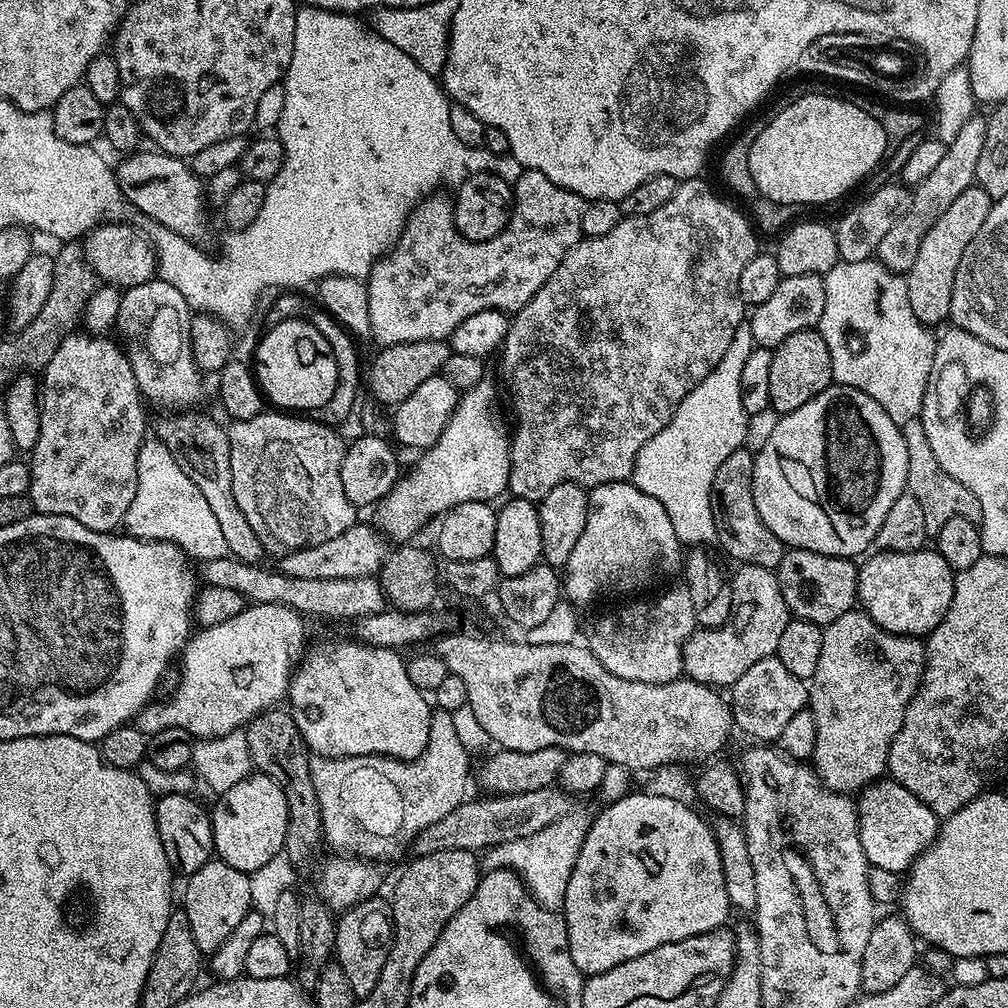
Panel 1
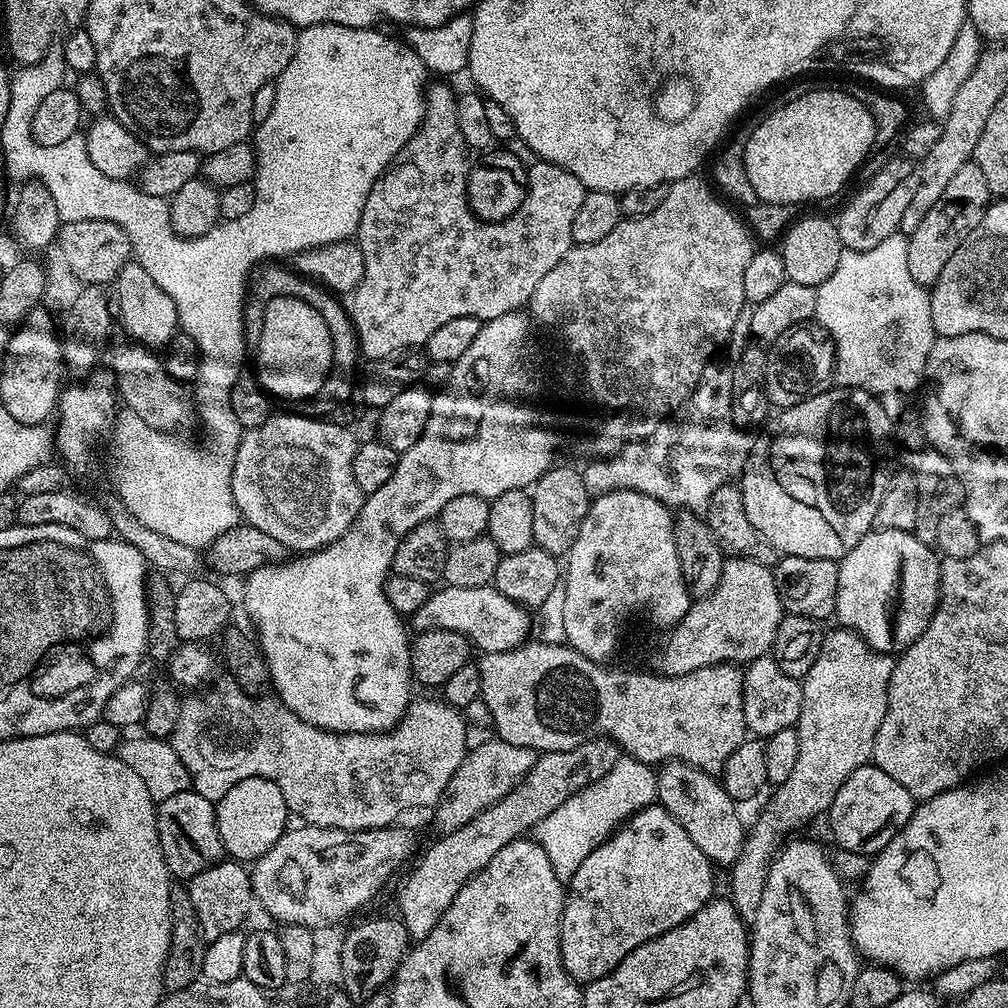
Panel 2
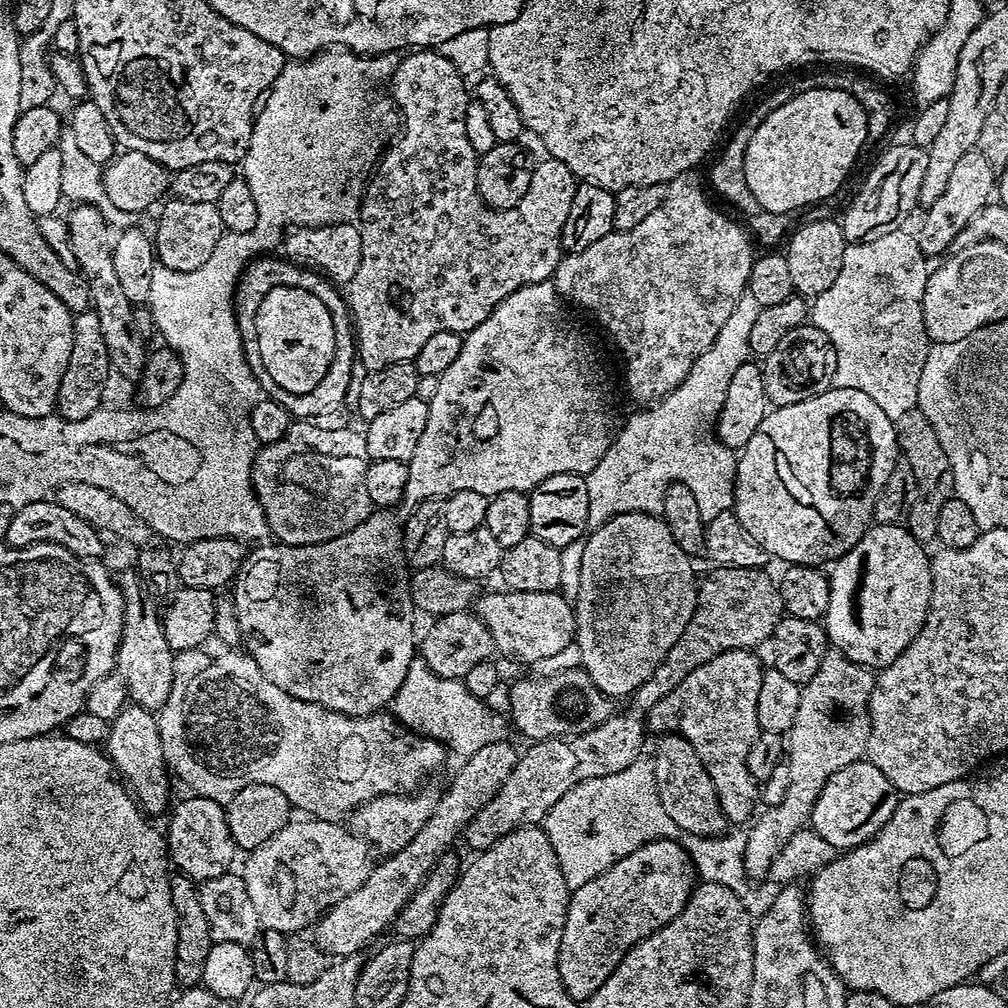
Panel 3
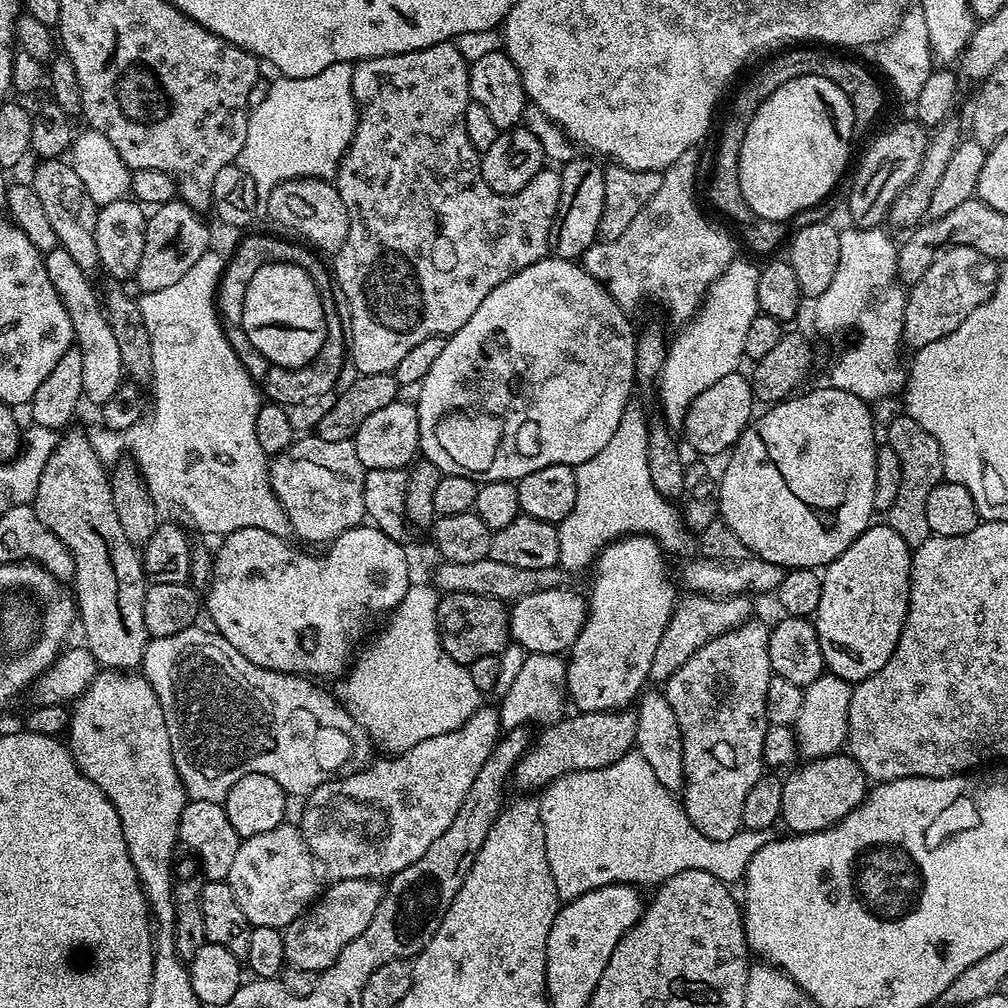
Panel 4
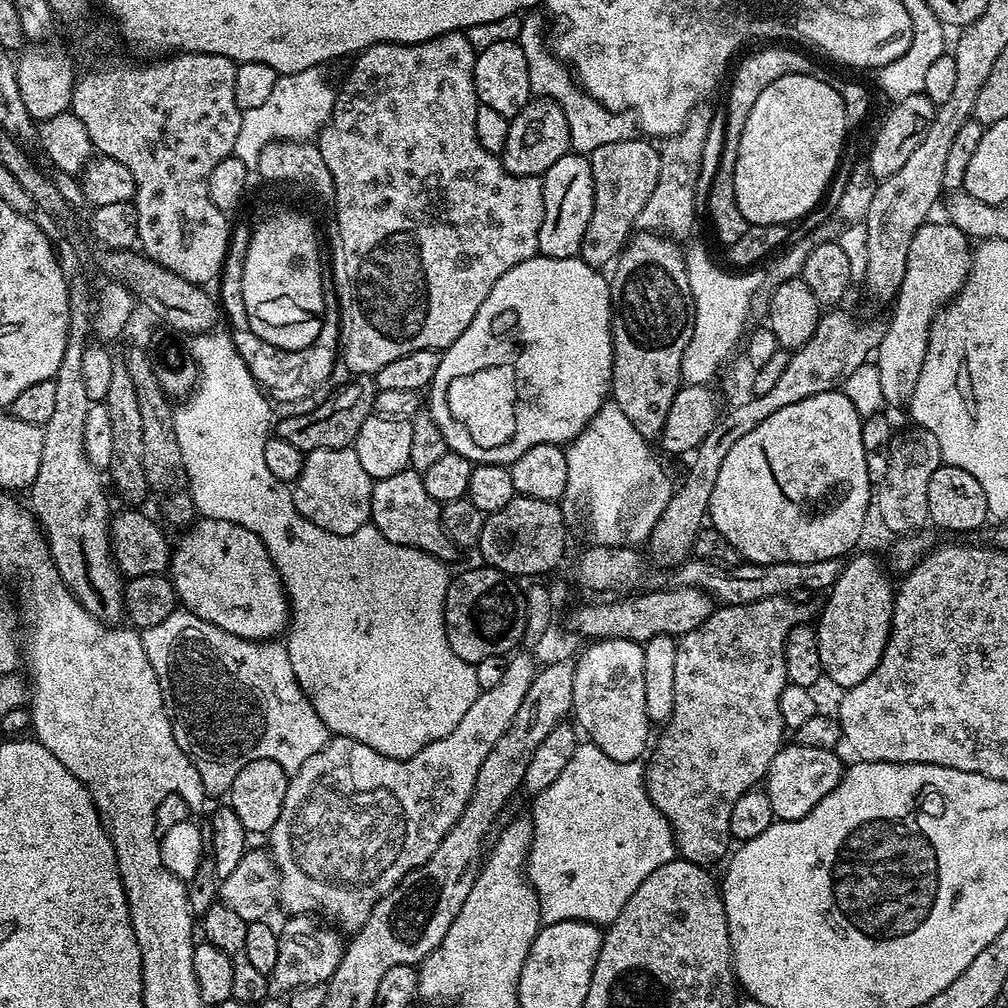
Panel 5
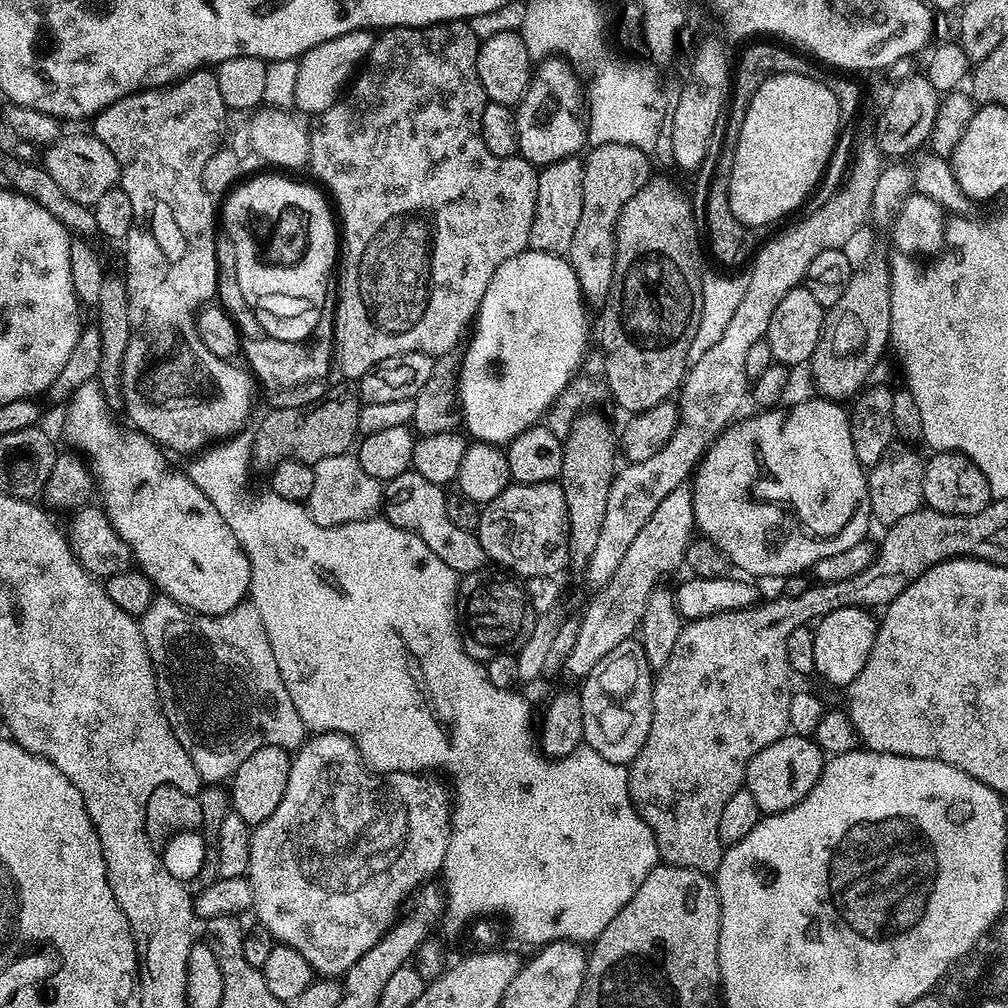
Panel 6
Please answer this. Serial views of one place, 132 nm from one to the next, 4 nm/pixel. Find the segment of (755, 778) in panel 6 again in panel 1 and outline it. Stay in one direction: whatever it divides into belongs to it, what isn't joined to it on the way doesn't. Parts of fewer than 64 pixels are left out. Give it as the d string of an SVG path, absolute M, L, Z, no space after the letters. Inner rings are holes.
M891 778L872 781L859 789L855 797L856 817L858 818L858 834L862 842L862 850L866 854L869 865L882 870L890 870L897 874L907 873L940 831L941 821L906 786Z

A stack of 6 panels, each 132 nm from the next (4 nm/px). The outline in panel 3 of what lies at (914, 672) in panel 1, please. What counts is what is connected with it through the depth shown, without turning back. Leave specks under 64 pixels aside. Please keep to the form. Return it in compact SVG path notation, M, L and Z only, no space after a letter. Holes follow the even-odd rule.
M829 651L818 666L818 674L800 689L794 726L786 734L786 760L824 760L824 777L828 780L842 766L861 759L868 751L866 698L870 698L873 683L869 669L850 662L841 652Z

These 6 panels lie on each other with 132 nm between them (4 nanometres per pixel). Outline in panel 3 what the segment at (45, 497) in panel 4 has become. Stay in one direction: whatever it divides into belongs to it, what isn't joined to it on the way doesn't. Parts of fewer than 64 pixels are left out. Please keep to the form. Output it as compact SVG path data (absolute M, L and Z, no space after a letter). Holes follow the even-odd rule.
M135 571L116 572L116 587L124 596L124 621L120 644L116 648L115 675L120 677L124 689L128 691L131 703L140 708L159 710L170 698L170 686L174 666L172 647L166 642L166 634L162 627L162 616L151 599L146 595L140 577Z

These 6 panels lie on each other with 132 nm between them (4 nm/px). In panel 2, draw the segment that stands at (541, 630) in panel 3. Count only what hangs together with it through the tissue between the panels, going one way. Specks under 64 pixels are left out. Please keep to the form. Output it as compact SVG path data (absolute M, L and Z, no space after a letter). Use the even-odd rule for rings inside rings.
M440 586L440 589L433 591L426 598L426 602L422 602L422 606L410 617L410 624L413 629L427 630L430 628L445 628L446 630L454 630L458 634L467 636L469 641L481 653L485 652L501 652L502 650L510 650L517 648L519 644L525 643L529 639L528 631L532 628L533 613L529 611L523 604L515 604L510 598L506 598L506 594L502 594L495 586L486 588L453 588L451 586Z

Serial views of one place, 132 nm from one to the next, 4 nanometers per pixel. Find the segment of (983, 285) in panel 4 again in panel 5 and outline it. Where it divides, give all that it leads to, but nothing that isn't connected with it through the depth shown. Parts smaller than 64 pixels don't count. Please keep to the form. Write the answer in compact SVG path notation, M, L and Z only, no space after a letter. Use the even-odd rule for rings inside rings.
M926 222L923 224L923 226L914 234L914 240L910 242L910 252L906 258L906 274L902 278L902 286L899 290L897 290L895 301L891 305L891 308L893 307L892 317L890 317L889 320L886 320L886 327L884 329L882 342L878 345L874 353L874 364L876 360L876 384L880 387L881 398L884 399L885 402L892 408L900 408L903 404L904 407L911 405L912 395L918 386L918 374L922 374L922 362L928 353L928 335L932 329L932 322L936 319L937 312L941 311L942 305L945 302L951 302L956 299L957 294L962 290L962 286L968 281L968 271L972 265L973 249L971 247L968 248L968 244L970 244L969 236L967 236L967 234L965 234L962 230L958 230L958 226L954 226L953 224L947 222L941 222L941 224L932 223L933 222Z

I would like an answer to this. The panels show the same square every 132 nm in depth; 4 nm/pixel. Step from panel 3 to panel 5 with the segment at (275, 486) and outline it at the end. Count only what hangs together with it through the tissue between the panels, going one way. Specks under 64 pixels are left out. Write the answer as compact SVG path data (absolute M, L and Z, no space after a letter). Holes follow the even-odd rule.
M355 447L314 450L305 455L302 474L294 481L294 506L302 518L330 530L330 534L354 534L371 521L373 483L362 462L358 462Z

